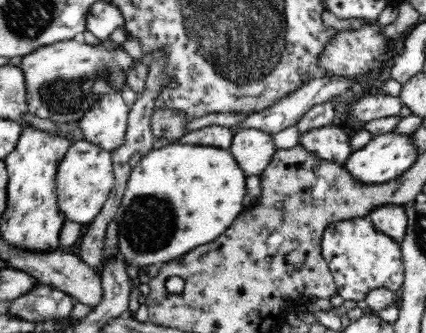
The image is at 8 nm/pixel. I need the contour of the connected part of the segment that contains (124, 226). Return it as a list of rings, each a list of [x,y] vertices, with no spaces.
[[[175,142],[159,149],[152,148],[131,171],[121,206],[115,216],[120,258],[142,269],[173,262],[197,246],[212,243],[244,213],[247,177],[229,149]]]

